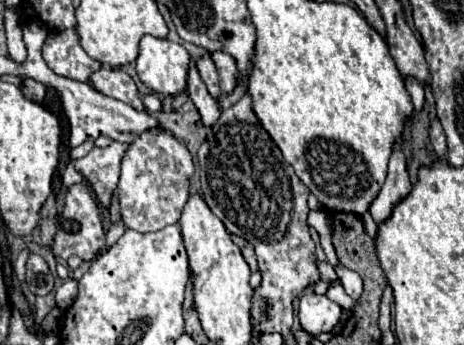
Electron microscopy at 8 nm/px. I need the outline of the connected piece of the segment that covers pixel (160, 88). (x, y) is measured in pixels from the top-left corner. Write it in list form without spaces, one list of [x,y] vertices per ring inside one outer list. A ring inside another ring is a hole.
[[[143,36],[139,44],[137,76],[141,82],[163,96],[181,94],[187,90],[189,54],[181,44],[167,38]]]

